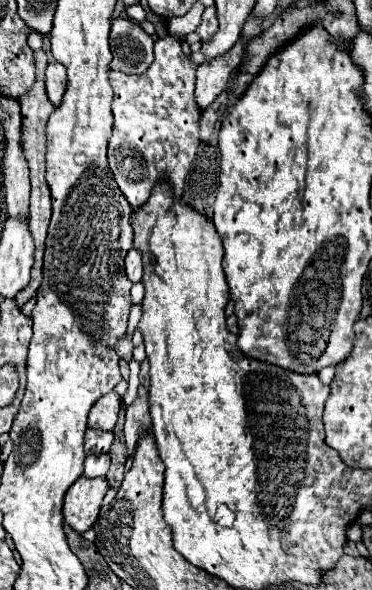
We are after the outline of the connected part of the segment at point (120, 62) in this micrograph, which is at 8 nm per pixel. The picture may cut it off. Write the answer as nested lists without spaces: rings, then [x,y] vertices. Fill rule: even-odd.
[[[118,17],[112,21],[110,31],[110,49],[112,49],[112,63],[114,71],[142,75],[148,71],[150,63],[154,61],[152,53],[154,41],[152,37],[132,19]]]

